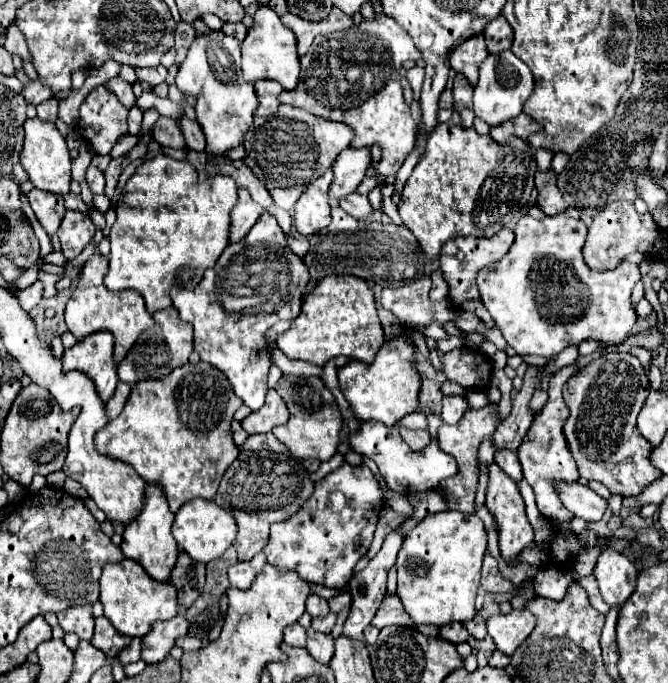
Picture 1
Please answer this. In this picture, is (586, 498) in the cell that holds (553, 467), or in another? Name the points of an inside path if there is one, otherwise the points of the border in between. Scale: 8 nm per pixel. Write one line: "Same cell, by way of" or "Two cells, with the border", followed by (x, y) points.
Two cells, with the border (573, 516), (573, 513), (570, 513), (562, 505), (553, 482), (555, 480), (577, 482)

